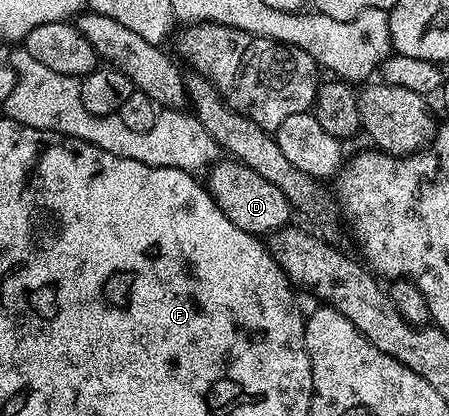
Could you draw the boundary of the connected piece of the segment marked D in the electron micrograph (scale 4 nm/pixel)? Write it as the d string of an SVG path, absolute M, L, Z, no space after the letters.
M220 159L206 170L205 184L217 207L225 211L229 223L237 223L241 231L270 235L292 224L293 210L281 187L273 187L269 179L261 179L261 175L257 175L257 171L253 171L248 165L234 159Z

